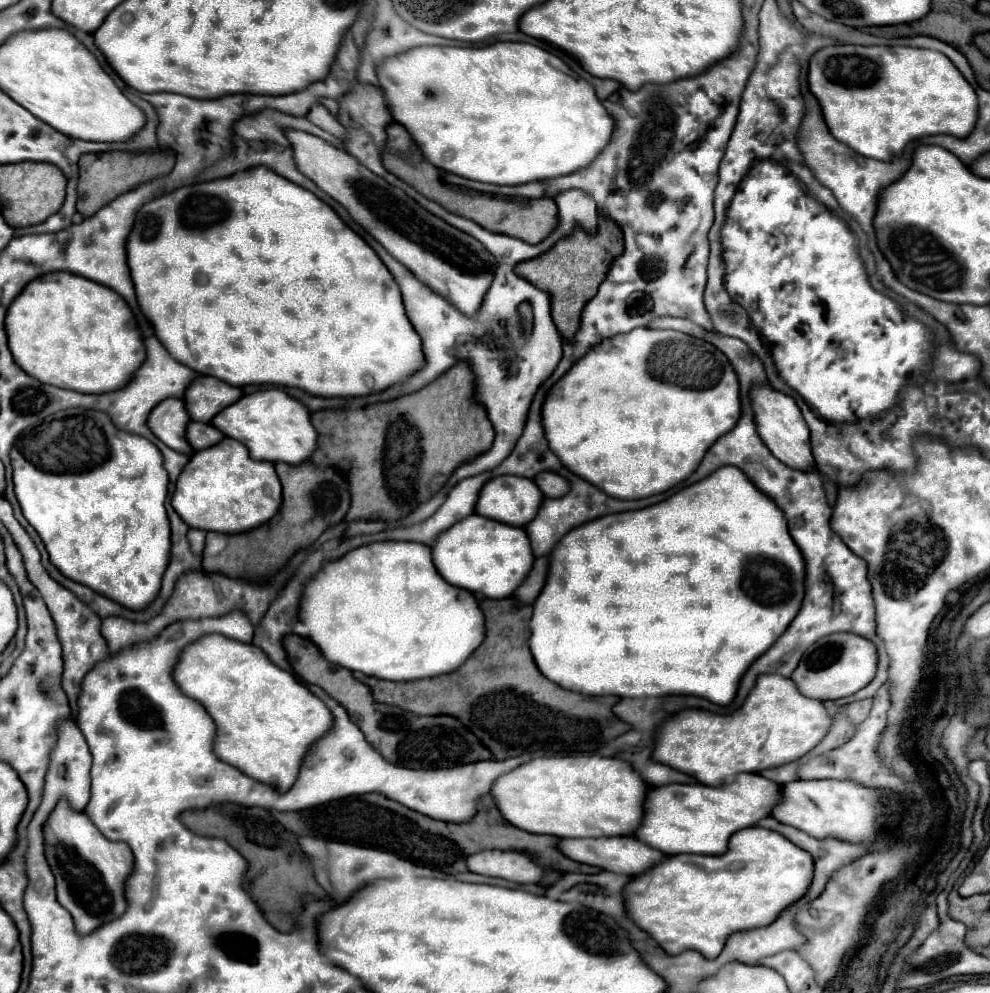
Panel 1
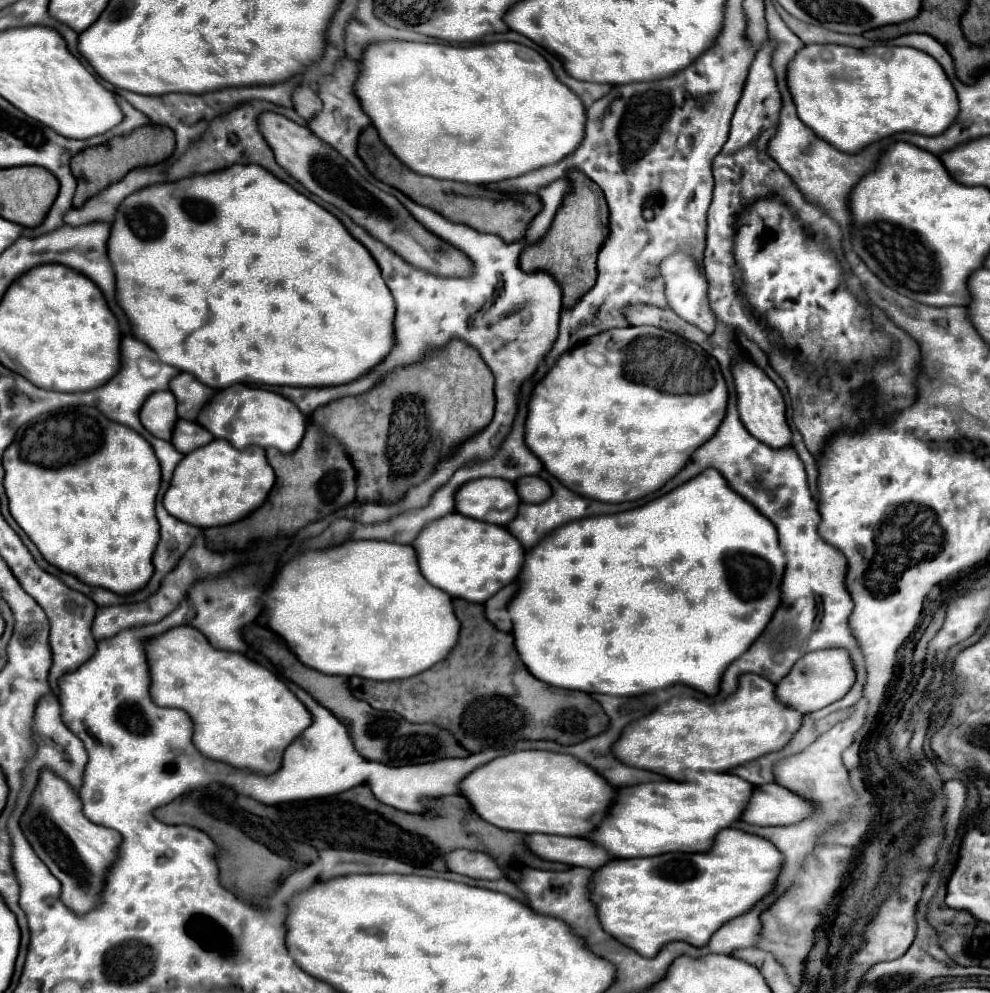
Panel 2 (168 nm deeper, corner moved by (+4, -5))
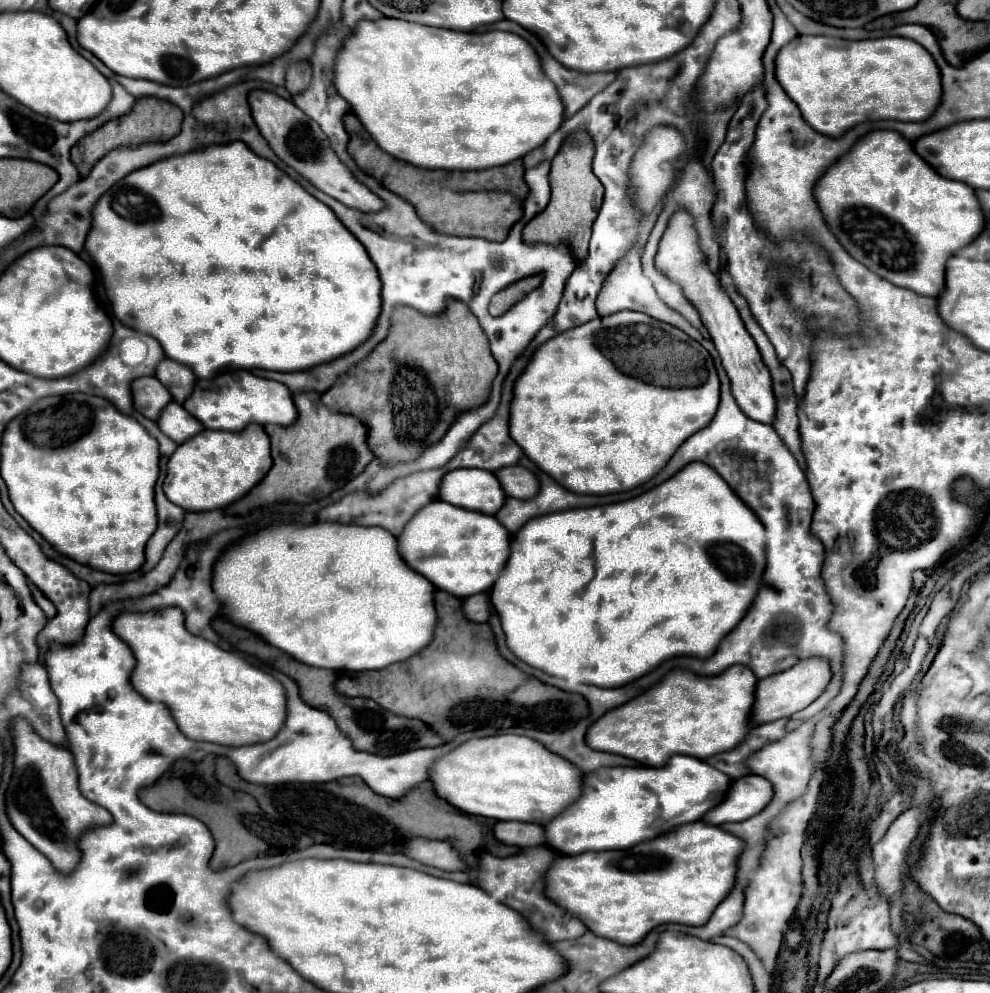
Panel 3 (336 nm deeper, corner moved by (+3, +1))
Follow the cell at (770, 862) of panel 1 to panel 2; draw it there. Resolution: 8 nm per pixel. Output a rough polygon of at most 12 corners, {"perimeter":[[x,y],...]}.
{"perimeter":[[731,827],[711,853],[619,859],[591,897],[643,957],[705,947],[775,889],[783,855]]}

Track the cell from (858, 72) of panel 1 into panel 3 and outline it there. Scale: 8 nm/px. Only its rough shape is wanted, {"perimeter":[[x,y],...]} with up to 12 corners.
{"perimeter":[[798,35],[776,79],[822,135],[928,119],[940,73],[904,37]]}

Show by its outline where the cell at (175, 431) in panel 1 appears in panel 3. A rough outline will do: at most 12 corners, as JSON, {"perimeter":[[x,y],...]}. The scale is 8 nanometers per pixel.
{"perimeter":[[156,377],[132,383],[134,409],[152,421],[172,401]]}

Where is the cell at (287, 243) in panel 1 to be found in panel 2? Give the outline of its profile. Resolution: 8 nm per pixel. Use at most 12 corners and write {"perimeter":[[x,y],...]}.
{"perimeter":[[259,165],[119,205],[117,303],[213,389],[345,385],[395,299]]}

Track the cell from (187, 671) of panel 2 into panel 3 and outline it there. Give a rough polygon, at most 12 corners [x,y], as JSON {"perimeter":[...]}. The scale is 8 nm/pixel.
{"perimeter":[[178,607],[122,611],[132,687],[192,741],[284,725],[284,687],[192,635]]}

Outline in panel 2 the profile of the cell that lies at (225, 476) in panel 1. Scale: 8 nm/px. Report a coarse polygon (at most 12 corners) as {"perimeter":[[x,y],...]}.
{"perimeter":[[263,449],[187,453],[163,505],[199,529],[259,509],[275,473]]}

